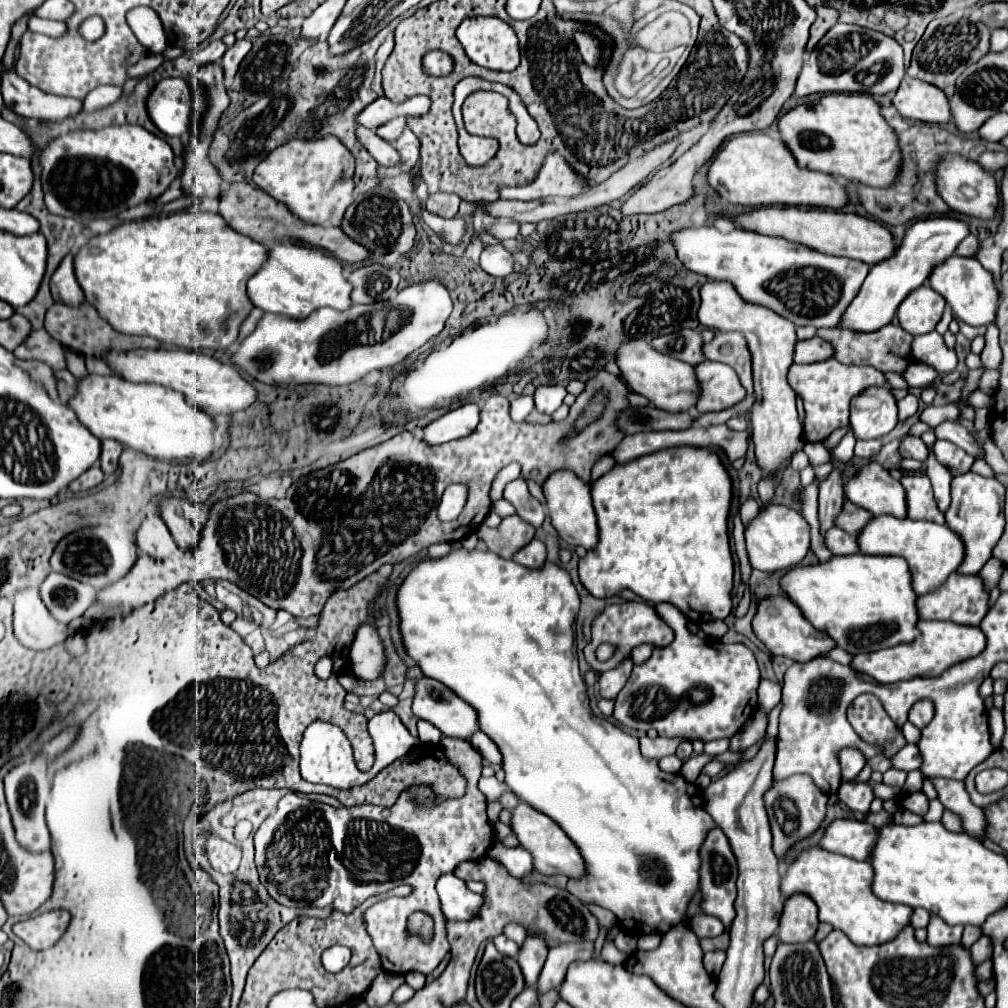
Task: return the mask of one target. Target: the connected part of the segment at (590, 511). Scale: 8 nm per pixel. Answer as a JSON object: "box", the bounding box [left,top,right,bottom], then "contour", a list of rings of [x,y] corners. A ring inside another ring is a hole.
{"box":[544,470,598,550],"contour":[[[568,470],[554,472],[550,476],[550,480],[546,480],[546,484],[544,484],[544,496],[548,500],[552,524],[558,530],[560,538],[572,548],[576,548],[576,546],[582,546],[586,550],[596,548],[596,544],[598,544],[598,520],[596,520],[596,512],[592,506],[590,486],[584,484],[576,474],[568,472]]]}

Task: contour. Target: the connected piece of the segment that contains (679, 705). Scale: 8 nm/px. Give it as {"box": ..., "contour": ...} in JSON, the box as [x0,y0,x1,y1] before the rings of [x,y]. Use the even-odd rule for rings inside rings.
{"box":[614,604,760,742],"contour":[[[658,604],[658,612],[666,620],[666,624],[672,626],[674,642],[664,648],[656,648],[644,664],[634,666],[626,686],[616,696],[614,718],[620,724],[640,732],[656,728],[658,734],[664,738],[684,738],[690,742],[732,738],[740,730],[744,720],[752,716],[752,712],[758,708],[756,690],[760,682],[760,672],[754,654],[744,644],[724,644],[720,640],[698,638],[688,630],[684,614],[672,604]]]}

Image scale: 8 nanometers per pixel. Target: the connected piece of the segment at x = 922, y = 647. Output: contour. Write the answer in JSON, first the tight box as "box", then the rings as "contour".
{"box":[852,620,986,684],"contour":[[[920,620],[918,628],[922,632],[920,640],[914,640],[912,644],[898,644],[892,648],[884,648],[870,654],[858,654],[852,660],[852,668],[858,672],[864,672],[872,676],[880,684],[892,684],[900,680],[910,678],[928,678],[928,676],[940,676],[946,668],[964,662],[968,658],[978,656],[986,648],[986,636],[976,626],[962,626],[954,622],[926,622]]]}

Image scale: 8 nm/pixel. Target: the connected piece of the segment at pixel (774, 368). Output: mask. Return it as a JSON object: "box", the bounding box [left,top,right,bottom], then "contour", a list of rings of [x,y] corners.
{"box":[698,282,804,474],"contour":[[[706,282],[700,290],[702,304],[698,310],[698,320],[710,330],[742,332],[748,340],[752,352],[754,368],[754,394],[756,408],[752,408],[752,442],[756,450],[756,462],[764,474],[774,474],[784,470],[792,456],[804,448],[802,426],[798,422],[796,392],[788,386],[786,374],[792,366],[794,346],[796,346],[796,326],[784,316],[756,304],[742,302],[738,292],[728,282]]]}

